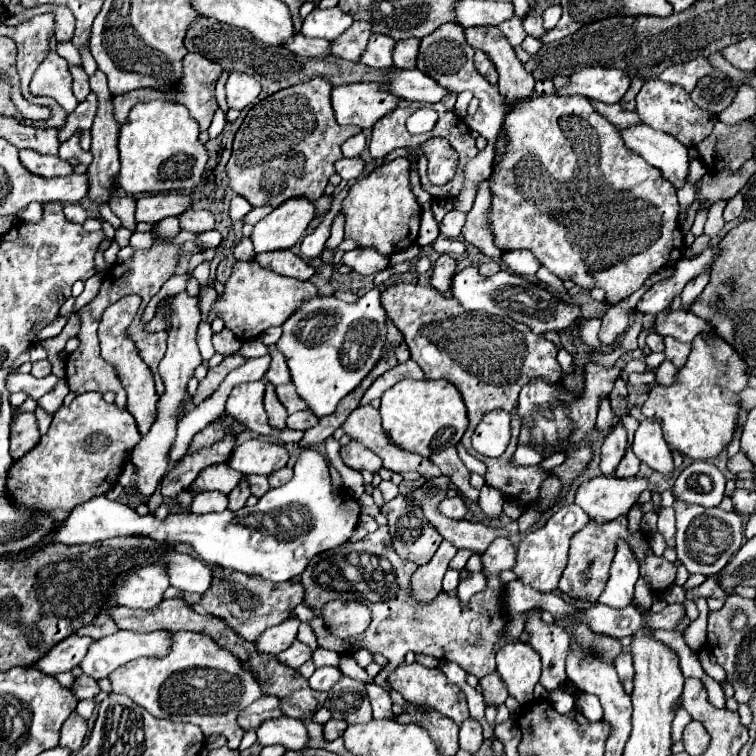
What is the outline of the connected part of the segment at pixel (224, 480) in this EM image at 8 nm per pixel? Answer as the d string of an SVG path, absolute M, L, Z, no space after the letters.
M214 464L204 468L198 478L194 480L194 484L190 486L188 492L192 492L192 496L198 496L202 492L210 492L210 490L218 490L228 494L238 482L240 482L240 474L234 472L232 468L228 468L228 464Z

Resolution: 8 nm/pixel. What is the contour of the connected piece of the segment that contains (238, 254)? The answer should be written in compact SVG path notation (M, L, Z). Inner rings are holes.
M243 236L233 248L233 254L239 261L253 260L255 258L255 253L250 238Z

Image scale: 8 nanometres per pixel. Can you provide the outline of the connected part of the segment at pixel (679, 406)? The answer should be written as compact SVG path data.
M712 328L692 340L692 352L686 364L678 368L674 384L652 386L642 414L660 420L664 440L690 460L712 460L726 450L734 438L742 410L740 392L748 388L748 378L750 374L742 356L728 346L726 340L720 340Z

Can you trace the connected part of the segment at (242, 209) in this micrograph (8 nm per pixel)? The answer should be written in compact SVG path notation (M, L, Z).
M234 197L230 202L229 214L233 222L241 221L244 216L252 209L245 198Z

